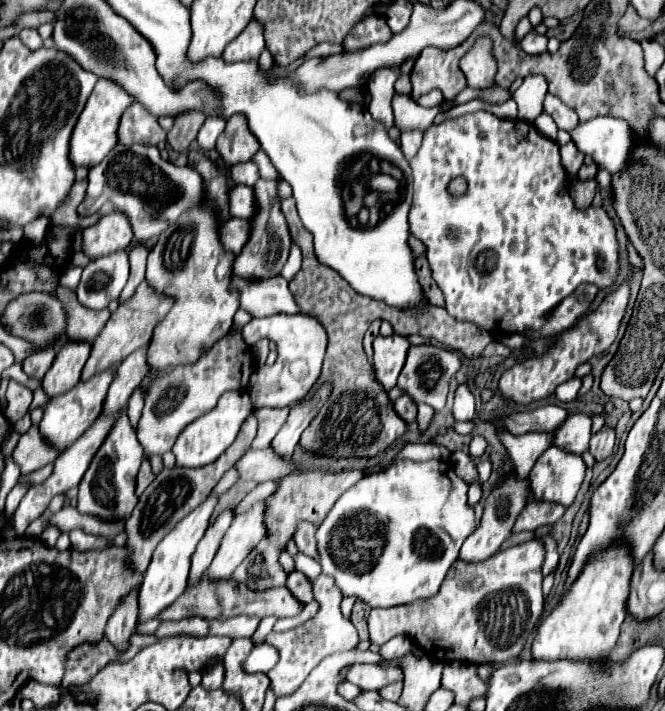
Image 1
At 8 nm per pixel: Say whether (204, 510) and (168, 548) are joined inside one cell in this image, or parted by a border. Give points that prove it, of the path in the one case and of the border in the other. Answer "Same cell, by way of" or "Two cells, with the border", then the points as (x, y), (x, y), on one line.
Same cell, by way of (189, 532)

